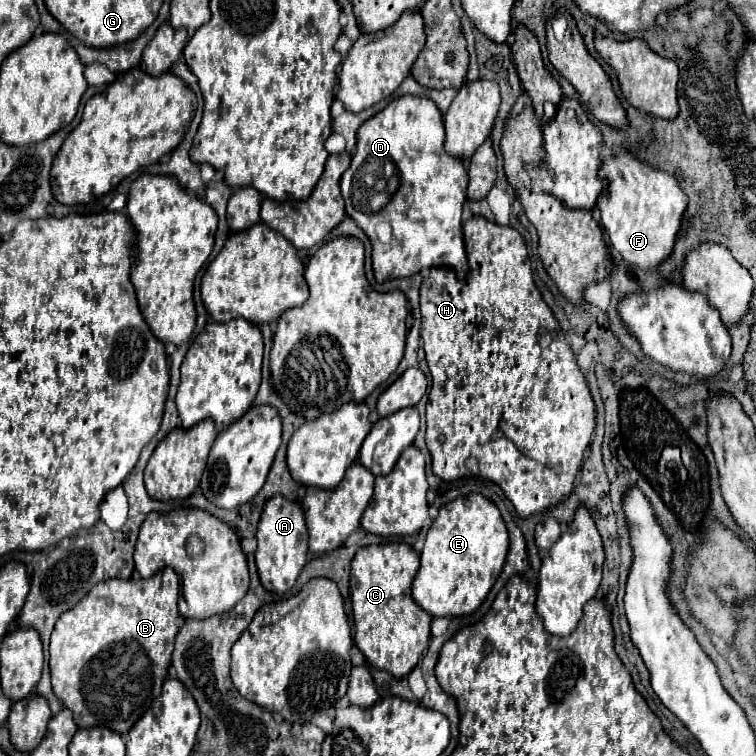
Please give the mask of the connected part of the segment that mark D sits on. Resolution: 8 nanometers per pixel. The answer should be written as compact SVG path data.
M401 96L401 98L395 98L393 102L389 102L379 114L375 114L375 118L369 118L361 128L359 128L359 134L357 134L357 150L353 154L353 160L351 160L351 166L349 170L343 174L341 178L341 194L345 198L345 212L357 222L357 226L369 236L371 240L371 246L373 246L373 252L371 252L371 258L373 258L373 272L375 272L375 280L379 284L383 284L385 280L391 280L391 278L405 278L405 276L411 276L411 274L417 274L421 272L423 268L431 268L431 266L451 266L455 268L455 274L459 278L465 278L469 274L469 268L467 268L467 256L465 256L465 240L463 240L463 220L461 220L461 212L463 212L463 204L467 202L467 168L463 164L461 158L455 158L455 156L449 156L444 150L445 129L444 120L441 110L435 106L435 102L431 102L429 98L423 98L423 96Z

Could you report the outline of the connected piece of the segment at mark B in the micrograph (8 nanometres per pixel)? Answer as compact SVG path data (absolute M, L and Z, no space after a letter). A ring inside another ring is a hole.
M163 568L151 578L109 578L95 584L87 598L61 614L51 634L49 646L49 668L51 684L55 696L73 712L75 724L79 728L103 726L121 736L149 710L153 700L161 694L161 686L167 678L171 666L171 652L175 636L179 632L177 618L177 598L179 598L179 578L171 568Z

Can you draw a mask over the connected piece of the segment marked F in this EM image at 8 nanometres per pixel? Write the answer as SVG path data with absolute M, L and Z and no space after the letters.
M633 154L605 158L599 174L609 180L609 188L597 204L601 226L611 246L631 266L639 270L657 270L675 250L675 238L687 210L687 196L679 190L675 178L639 162Z

